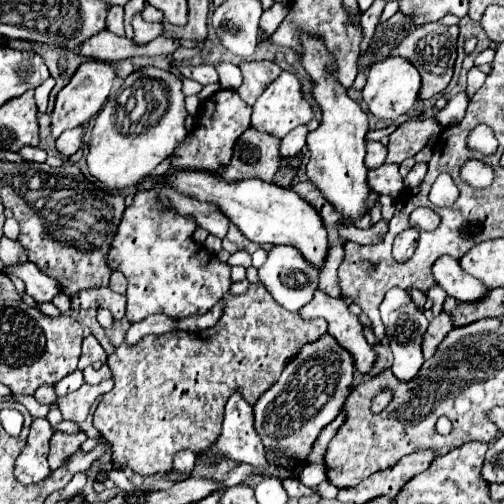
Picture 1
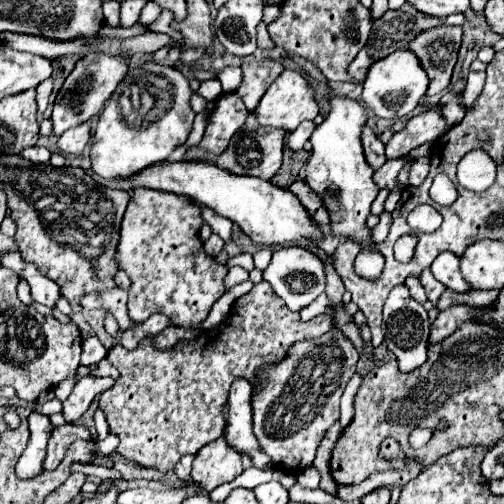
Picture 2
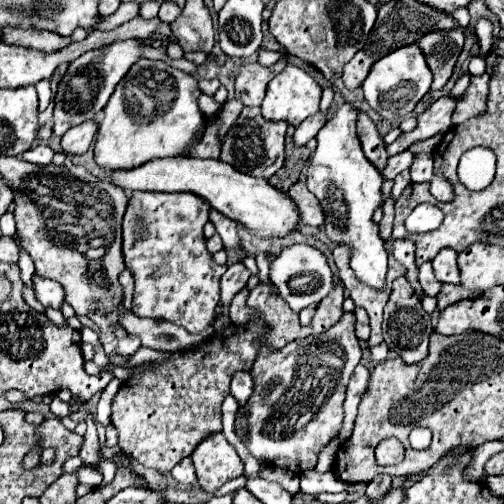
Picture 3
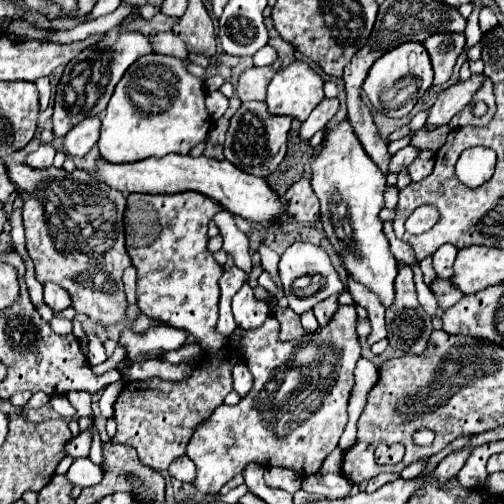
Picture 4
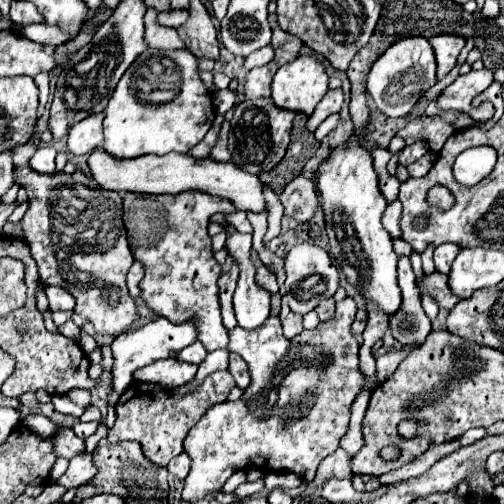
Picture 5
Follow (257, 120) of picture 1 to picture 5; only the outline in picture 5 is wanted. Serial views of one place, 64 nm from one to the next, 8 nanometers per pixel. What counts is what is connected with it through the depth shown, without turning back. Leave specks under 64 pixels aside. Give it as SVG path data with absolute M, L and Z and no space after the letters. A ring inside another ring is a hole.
M298 56L274 74L270 96L278 108L312 114L326 92L328 74L324 64L312 56Z

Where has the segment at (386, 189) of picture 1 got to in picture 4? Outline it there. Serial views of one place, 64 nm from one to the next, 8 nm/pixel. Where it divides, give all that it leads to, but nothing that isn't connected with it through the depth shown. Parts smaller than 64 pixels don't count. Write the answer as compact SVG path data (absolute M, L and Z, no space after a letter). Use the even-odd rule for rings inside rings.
M414 146L402 148L400 152L396 152L396 154L392 156L390 166L388 166L388 172L396 172L396 174L398 174L402 168L408 168L410 162L412 162L416 156L418 156L418 150L416 150Z

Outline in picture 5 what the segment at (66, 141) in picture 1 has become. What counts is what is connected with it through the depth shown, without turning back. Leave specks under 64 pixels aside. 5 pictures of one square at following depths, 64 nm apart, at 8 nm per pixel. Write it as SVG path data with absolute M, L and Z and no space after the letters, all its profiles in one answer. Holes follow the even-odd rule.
M92 114L84 118L80 124L68 132L68 152L72 154L88 154L102 146L102 120L104 114Z

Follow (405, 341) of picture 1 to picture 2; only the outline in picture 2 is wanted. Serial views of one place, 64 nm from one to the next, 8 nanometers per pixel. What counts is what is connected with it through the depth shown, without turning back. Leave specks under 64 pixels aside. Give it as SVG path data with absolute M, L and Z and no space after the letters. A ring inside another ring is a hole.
M404 284L396 286L390 290L388 300L384 302L384 342L388 346L388 350L396 356L398 360L398 368L400 372L414 372L416 368L420 368L420 364L424 364L426 360L426 350L428 350L428 334L430 334L430 320L428 314L424 310L422 304L418 304L416 300L412 300L408 288Z

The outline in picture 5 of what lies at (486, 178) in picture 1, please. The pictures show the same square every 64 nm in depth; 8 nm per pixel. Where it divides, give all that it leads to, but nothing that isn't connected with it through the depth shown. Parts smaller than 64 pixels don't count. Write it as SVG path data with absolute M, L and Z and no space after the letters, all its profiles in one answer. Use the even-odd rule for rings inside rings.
M490 146L466 148L454 162L454 178L464 186L476 186L492 172L496 156L496 150Z

